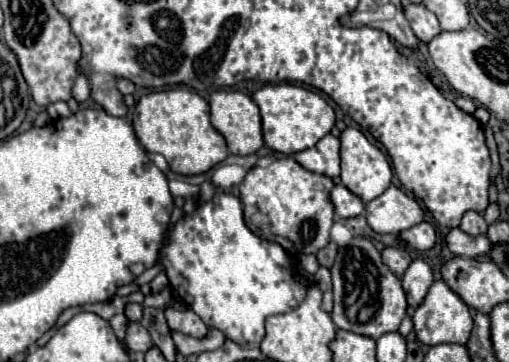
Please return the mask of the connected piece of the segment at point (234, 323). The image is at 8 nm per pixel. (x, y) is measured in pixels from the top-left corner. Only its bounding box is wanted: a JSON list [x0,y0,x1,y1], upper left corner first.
[158,192,308,346]

